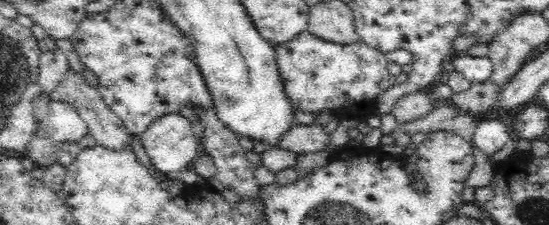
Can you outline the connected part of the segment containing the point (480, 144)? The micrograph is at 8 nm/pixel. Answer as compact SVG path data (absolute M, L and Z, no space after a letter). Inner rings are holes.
M499 120L478 121L471 137L471 145L490 156L499 151L510 140L507 127Z

